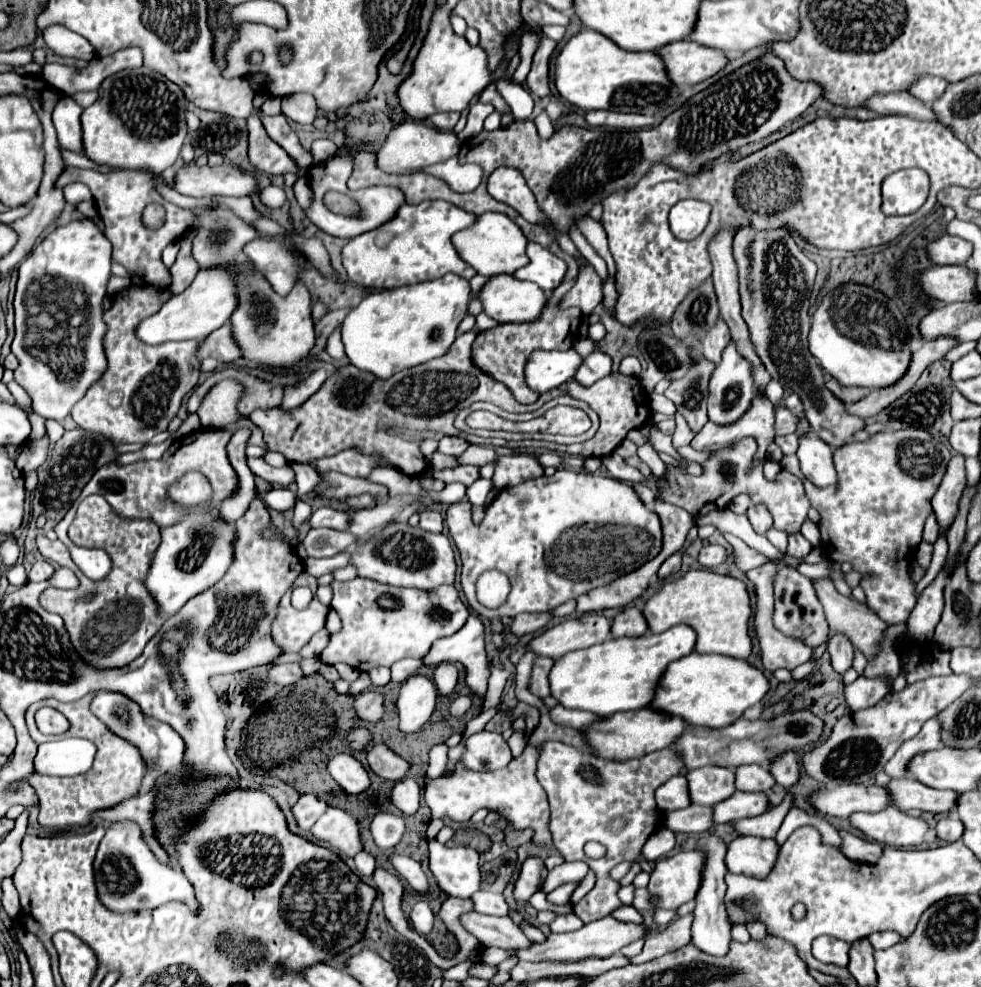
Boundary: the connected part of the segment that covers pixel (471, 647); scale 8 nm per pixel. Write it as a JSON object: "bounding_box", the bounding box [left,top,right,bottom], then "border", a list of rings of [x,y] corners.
{"bounding_box":[423,615,489,699],"border":[[[471,615],[463,629],[451,637],[443,637],[433,643],[431,651],[423,657],[425,665],[461,663],[465,667],[465,685],[481,699],[487,697],[489,661],[485,657],[483,623],[477,615]]]}

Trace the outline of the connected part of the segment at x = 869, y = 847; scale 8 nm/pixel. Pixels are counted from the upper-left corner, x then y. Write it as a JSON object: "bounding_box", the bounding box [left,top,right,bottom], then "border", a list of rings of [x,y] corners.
{"bounding_box":[843,833,883,863],"border":[[[843,833],[843,855],[847,855],[851,861],[861,861],[861,863],[877,863],[883,855],[883,845],[859,839],[851,833]]]}

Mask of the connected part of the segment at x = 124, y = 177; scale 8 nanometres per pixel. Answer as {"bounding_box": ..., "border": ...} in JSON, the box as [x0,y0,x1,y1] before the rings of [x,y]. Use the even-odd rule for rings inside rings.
{"bounding_box":[57,167,193,289],"border":[[[67,167],[57,179],[57,187],[65,187],[67,183],[73,183],[73,181],[81,181],[91,189],[93,199],[97,203],[99,217],[105,223],[105,233],[107,233],[109,241],[113,243],[113,261],[123,265],[127,269],[127,273],[141,277],[145,285],[151,285],[155,289],[167,289],[171,283],[171,273],[163,265],[161,253],[169,243],[179,241],[183,237],[183,233],[189,231],[189,227],[193,223],[193,213],[189,209],[181,209],[173,203],[167,203],[153,189],[155,177],[149,177],[145,173],[119,171],[119,173],[103,175],[103,173],[89,171],[89,169]],[[149,203],[161,203],[165,207],[165,221],[157,231],[147,229],[141,219],[141,213],[143,213],[145,205],[149,205]]]}

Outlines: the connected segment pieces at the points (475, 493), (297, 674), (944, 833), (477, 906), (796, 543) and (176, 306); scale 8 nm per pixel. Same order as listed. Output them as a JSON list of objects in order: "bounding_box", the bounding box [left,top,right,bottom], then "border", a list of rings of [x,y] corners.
[{"bounding_box":[467,479,493,505],"border":[[[477,479],[473,485],[467,487],[467,499],[471,505],[485,505],[487,495],[493,489],[491,479]]]},{"bounding_box":[267,663,303,687],"border":[[[285,663],[285,665],[275,665],[275,667],[269,669],[267,683],[285,687],[285,685],[291,685],[291,683],[299,681],[301,677],[303,677],[303,673],[301,673],[297,663]]]},{"bounding_box":[935,817,963,843],"border":[[[945,817],[937,823],[935,831],[937,831],[937,837],[947,841],[947,843],[959,841],[961,835],[963,835],[963,823],[957,817]]]},{"bounding_box":[471,891,509,915],"border":[[[477,891],[471,897],[471,901],[473,901],[473,909],[479,913],[487,913],[487,915],[507,915],[509,913],[509,907],[507,907],[503,895]]]},{"bounding_box":[787,533,811,561],"border":[[[795,533],[795,535],[789,535],[789,547],[787,547],[787,555],[803,561],[803,557],[807,557],[811,553],[811,545],[809,541],[801,535],[801,533]]]},{"bounding_box":[137,269,237,345],"border":[[[201,269],[193,279],[193,283],[183,293],[165,301],[155,315],[139,323],[137,337],[147,345],[159,345],[165,341],[183,341],[183,339],[203,339],[211,331],[219,329],[223,323],[227,323],[235,307],[237,299],[235,299],[233,275],[223,269]]]}]

